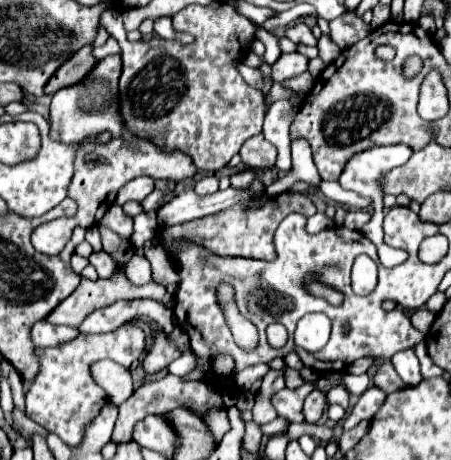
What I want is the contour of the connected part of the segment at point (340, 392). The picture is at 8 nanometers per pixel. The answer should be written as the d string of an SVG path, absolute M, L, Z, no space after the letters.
M342 384L330 388L330 392L328 392L328 404L340 404L342 408L348 410L348 406L350 406L350 392Z

